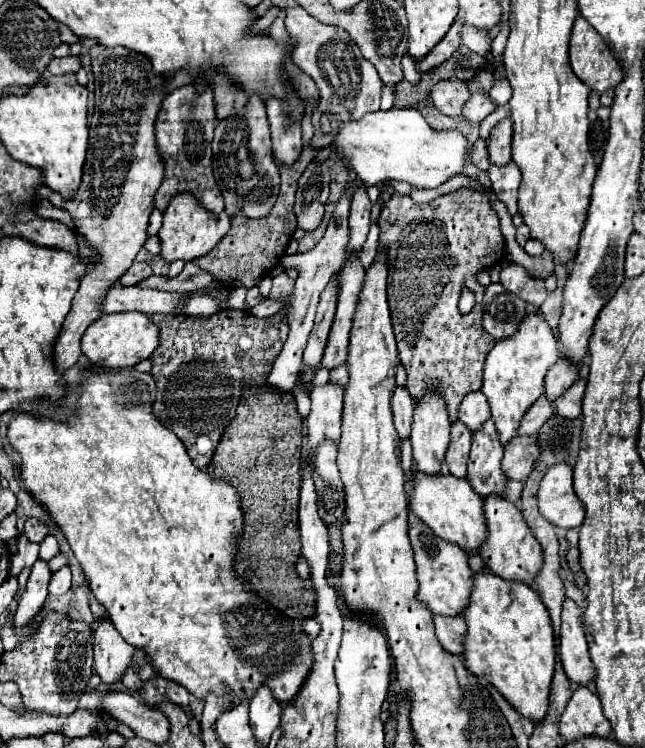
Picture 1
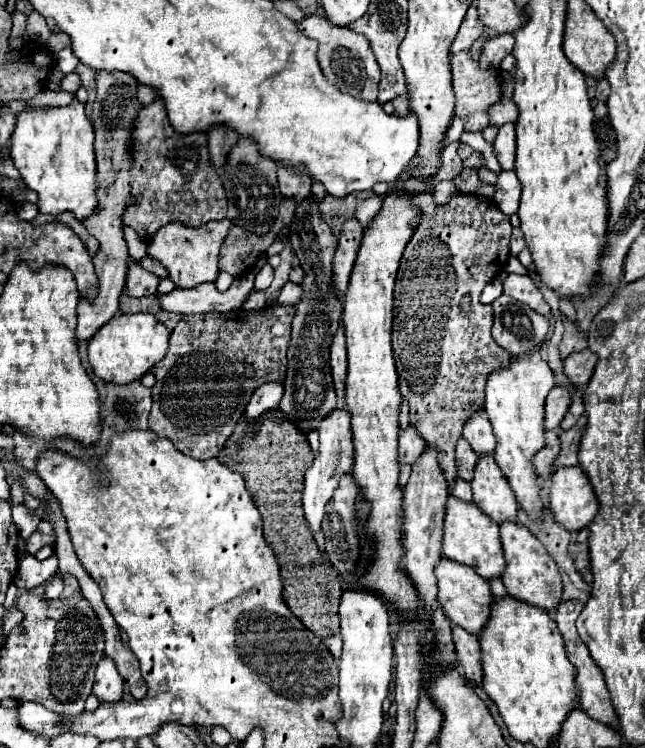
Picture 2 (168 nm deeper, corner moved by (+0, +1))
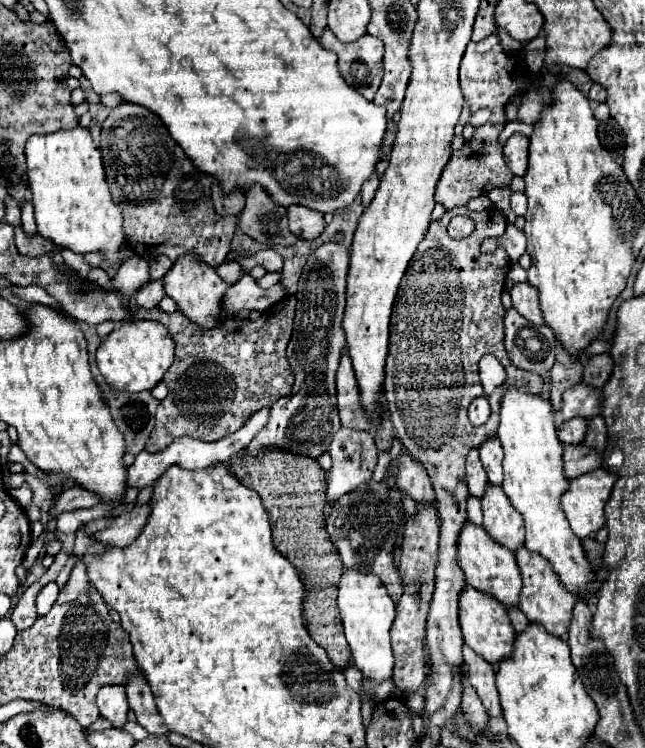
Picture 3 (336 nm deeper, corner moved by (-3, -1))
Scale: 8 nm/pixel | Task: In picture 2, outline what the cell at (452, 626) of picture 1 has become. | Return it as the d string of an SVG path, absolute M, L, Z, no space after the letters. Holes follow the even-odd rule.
M452 625L452 639L456 647L456 661L462 667L468 681L482 681L482 667L480 667L480 645L478 637L466 633L462 627Z

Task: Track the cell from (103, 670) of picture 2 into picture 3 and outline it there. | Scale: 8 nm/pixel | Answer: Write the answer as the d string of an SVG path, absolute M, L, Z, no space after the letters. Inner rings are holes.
M119 685L101 687L97 695L97 705L99 705L99 715L111 721L115 729L121 729L125 725L129 715L129 705L127 705L127 695L123 687Z

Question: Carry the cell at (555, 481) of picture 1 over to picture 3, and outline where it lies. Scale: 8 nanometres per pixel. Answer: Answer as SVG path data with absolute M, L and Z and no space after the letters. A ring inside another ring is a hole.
M595 469L571 479L571 487L561 497L561 505L577 537L585 539L605 525L605 503L617 481L615 477L609 469Z

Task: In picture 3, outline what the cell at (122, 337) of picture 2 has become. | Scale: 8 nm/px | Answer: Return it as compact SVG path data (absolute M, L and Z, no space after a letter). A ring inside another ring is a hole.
M125 321L103 339L101 347L97 349L97 365L113 389L137 393L153 389L163 379L165 371L173 363L173 353L175 343L167 327L157 321Z

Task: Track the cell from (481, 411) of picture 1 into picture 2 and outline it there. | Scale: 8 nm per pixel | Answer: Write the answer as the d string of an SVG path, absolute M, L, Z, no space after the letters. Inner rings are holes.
M480 409L478 413L474 413L468 421L466 427L462 429L462 437L472 445L472 449L476 453L494 453L494 433L492 433L492 425L490 419L486 417L484 409Z

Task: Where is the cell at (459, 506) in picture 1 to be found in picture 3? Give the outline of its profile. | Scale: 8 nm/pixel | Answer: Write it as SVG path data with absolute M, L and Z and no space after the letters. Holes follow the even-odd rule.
M465 523L461 535L459 535L459 545L457 545L457 559L461 569L465 571L467 583L477 589L483 591L491 597L495 597L505 609L509 607L519 607L519 593L521 593L521 573L515 561L515 555L501 547L499 543L495 543L487 531L483 527L477 527L473 523Z

